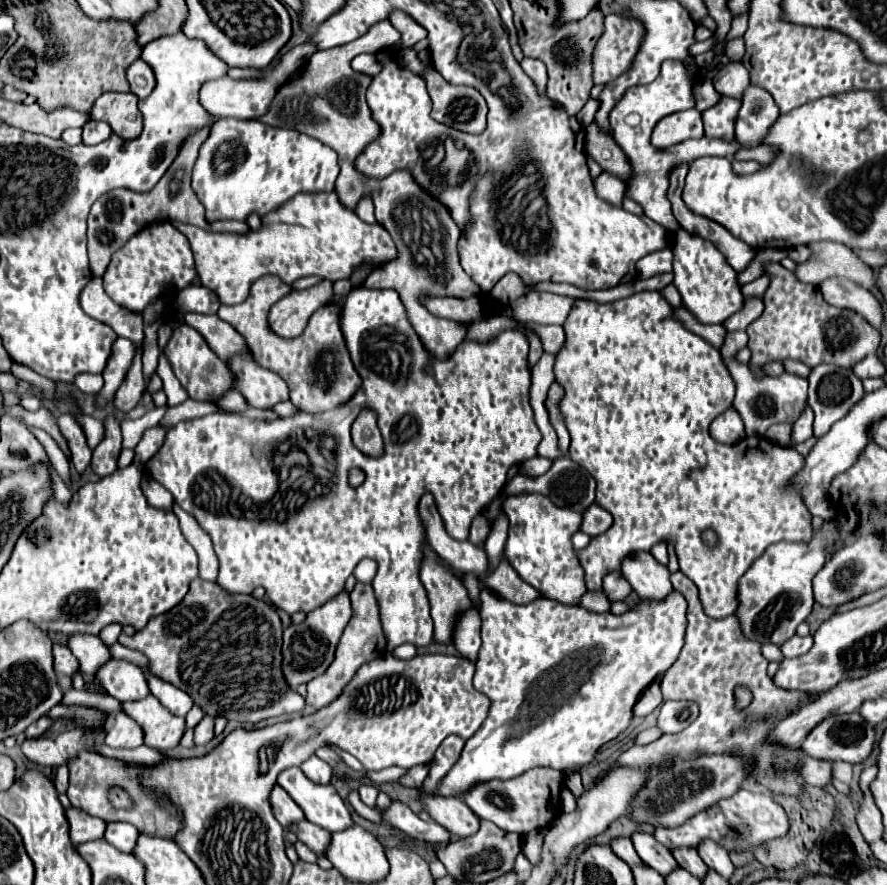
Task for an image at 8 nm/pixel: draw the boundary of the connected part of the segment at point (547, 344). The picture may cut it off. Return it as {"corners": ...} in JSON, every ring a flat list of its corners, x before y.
{"corners":[[527,324,529,328,533,328,543,342,543,350,557,354,563,348,565,342,565,330,561,326,535,326,535,324]]}

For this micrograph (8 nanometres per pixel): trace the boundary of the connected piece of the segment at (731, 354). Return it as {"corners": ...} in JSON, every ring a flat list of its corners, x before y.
{"corners":[[729,332,725,338,725,344,721,348,721,356,737,384,737,396,733,400,733,406,741,414,745,422,747,436,763,436,765,430,779,422,795,422,799,414,803,414,803,406,807,406,807,380,795,374,781,374,777,378,765,376,755,378,745,364,735,362,735,352,747,346,748,335,745,332]]}

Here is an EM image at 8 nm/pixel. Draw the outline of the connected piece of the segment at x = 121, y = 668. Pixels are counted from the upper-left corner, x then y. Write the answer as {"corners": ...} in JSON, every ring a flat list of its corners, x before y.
{"corners":[[109,660,99,668,97,680,103,684,107,694,119,702,143,700,149,694,143,670,127,660]]}

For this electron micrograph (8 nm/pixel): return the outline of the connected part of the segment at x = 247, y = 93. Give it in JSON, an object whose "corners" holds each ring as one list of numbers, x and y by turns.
{"corners":[[305,42,305,44,299,44,295,46,293,50,289,50,287,54,281,56,281,60,275,64,273,72,265,78,259,78,259,80,233,80,229,76,223,76,223,78,217,78,217,80,211,80,207,84,203,84,201,88,201,106,211,112,213,116,229,116,229,118,237,118,237,120,259,120,263,114,267,114,275,94,277,94,277,88,287,82,289,74,293,72,293,68,299,68,301,64,307,62,307,58,311,58,315,54,315,44,313,42]]}

